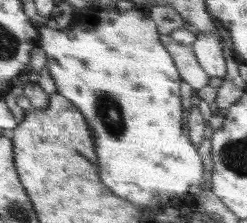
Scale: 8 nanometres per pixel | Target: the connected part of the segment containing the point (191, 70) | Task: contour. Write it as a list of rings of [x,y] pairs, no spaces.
[[[169,34],[163,35],[163,45],[170,52],[174,65],[179,71],[184,82],[192,86],[193,90],[200,90],[208,86],[209,74],[202,69],[196,54],[193,52],[192,44],[182,44],[171,38]]]

